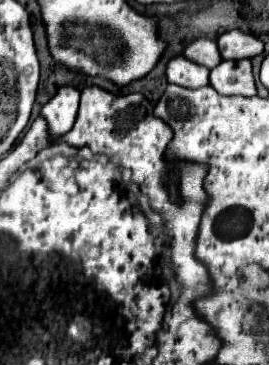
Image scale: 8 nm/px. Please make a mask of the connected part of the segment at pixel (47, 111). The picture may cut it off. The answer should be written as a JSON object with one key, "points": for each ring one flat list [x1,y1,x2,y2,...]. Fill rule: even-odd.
{"points":[[62,86,56,96,42,106,40,116,46,120,48,124,48,138,54,142,58,138,62,138,76,120,76,112,78,112,78,100,80,100,80,92,72,86]]}

